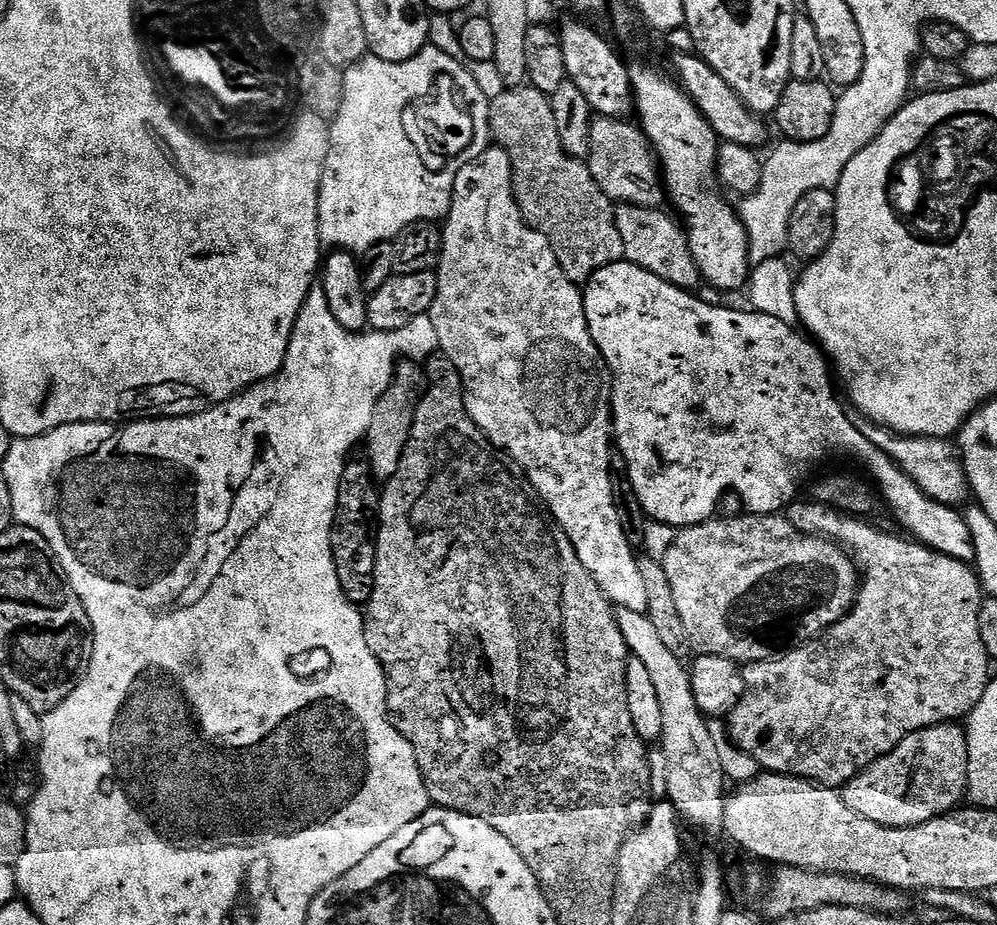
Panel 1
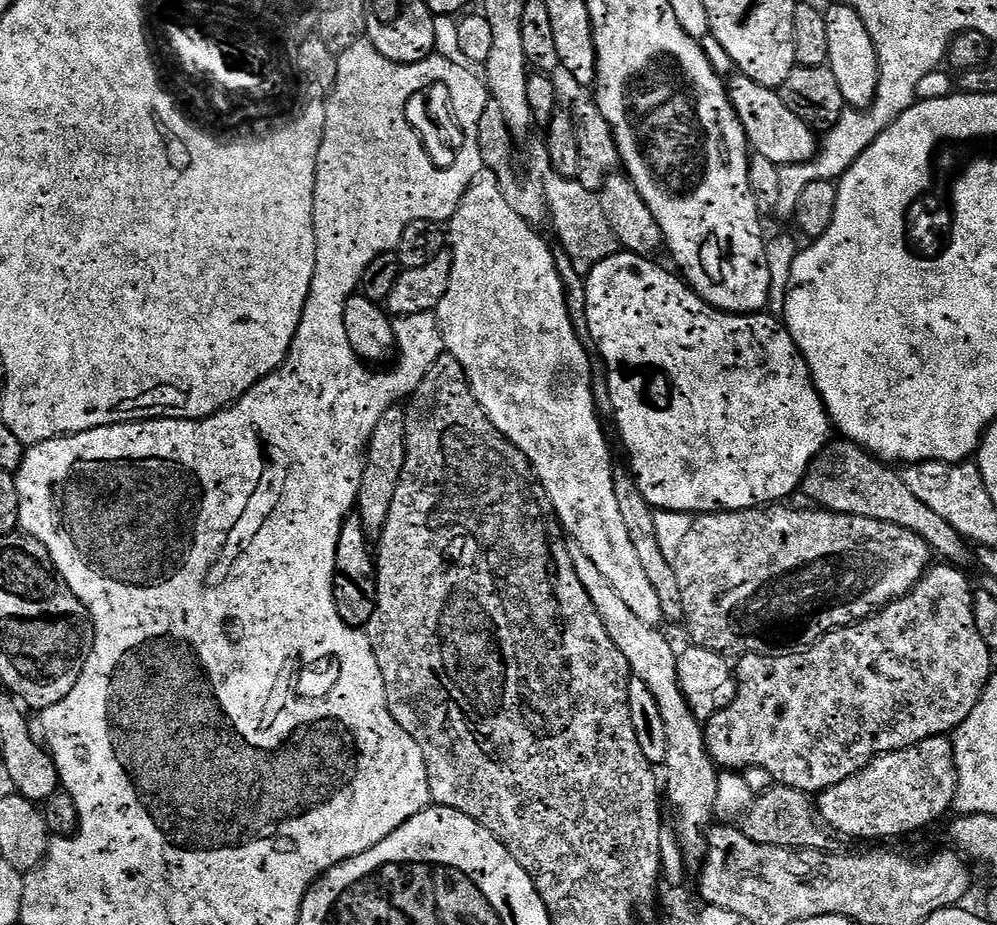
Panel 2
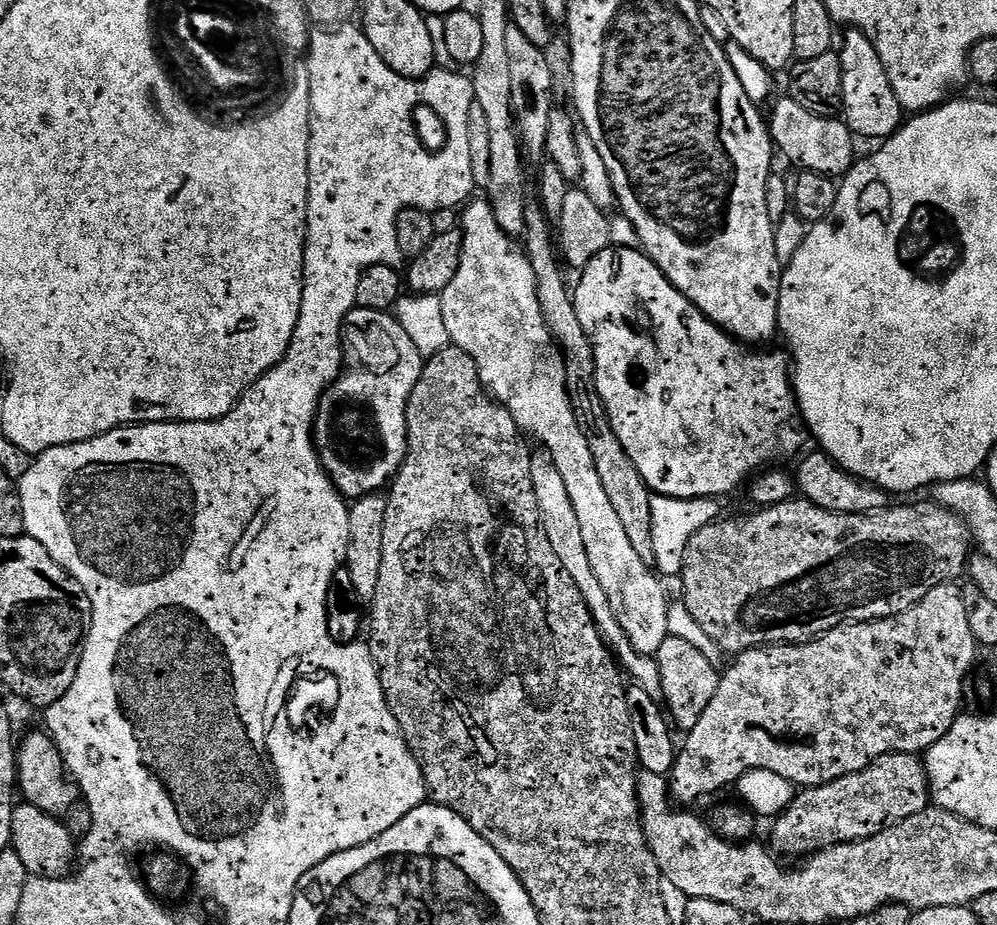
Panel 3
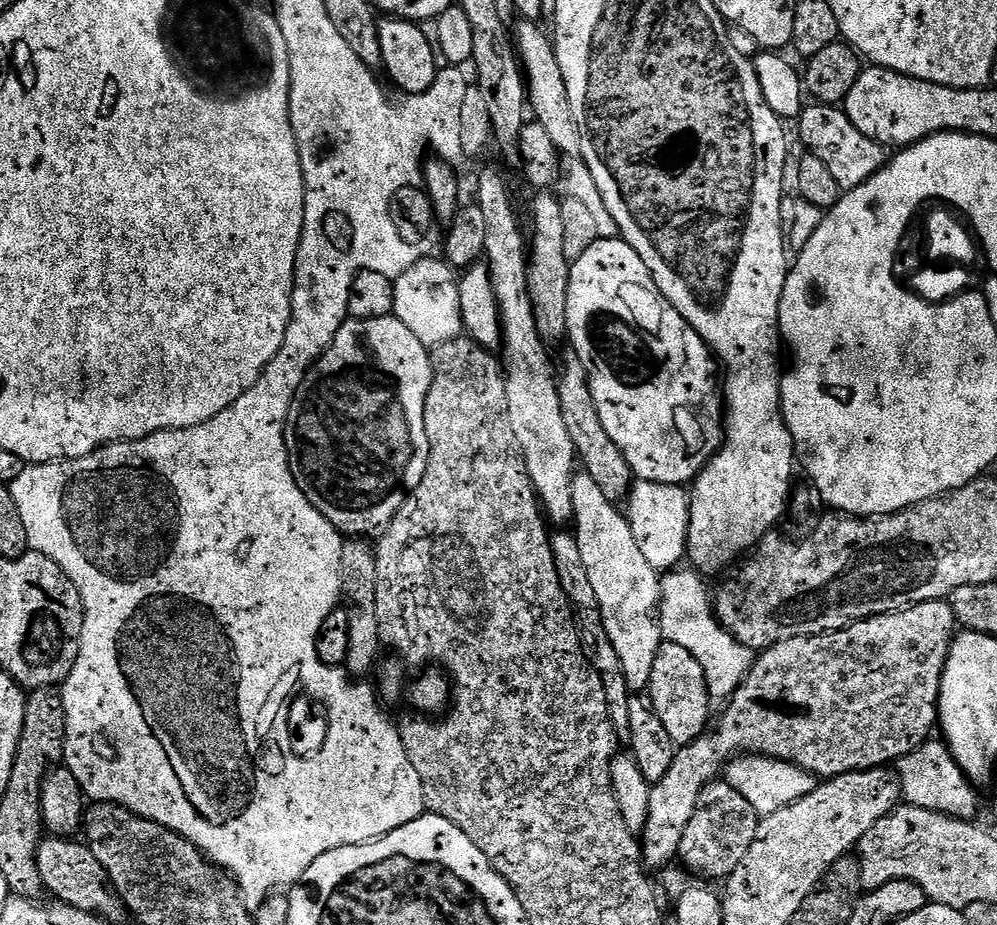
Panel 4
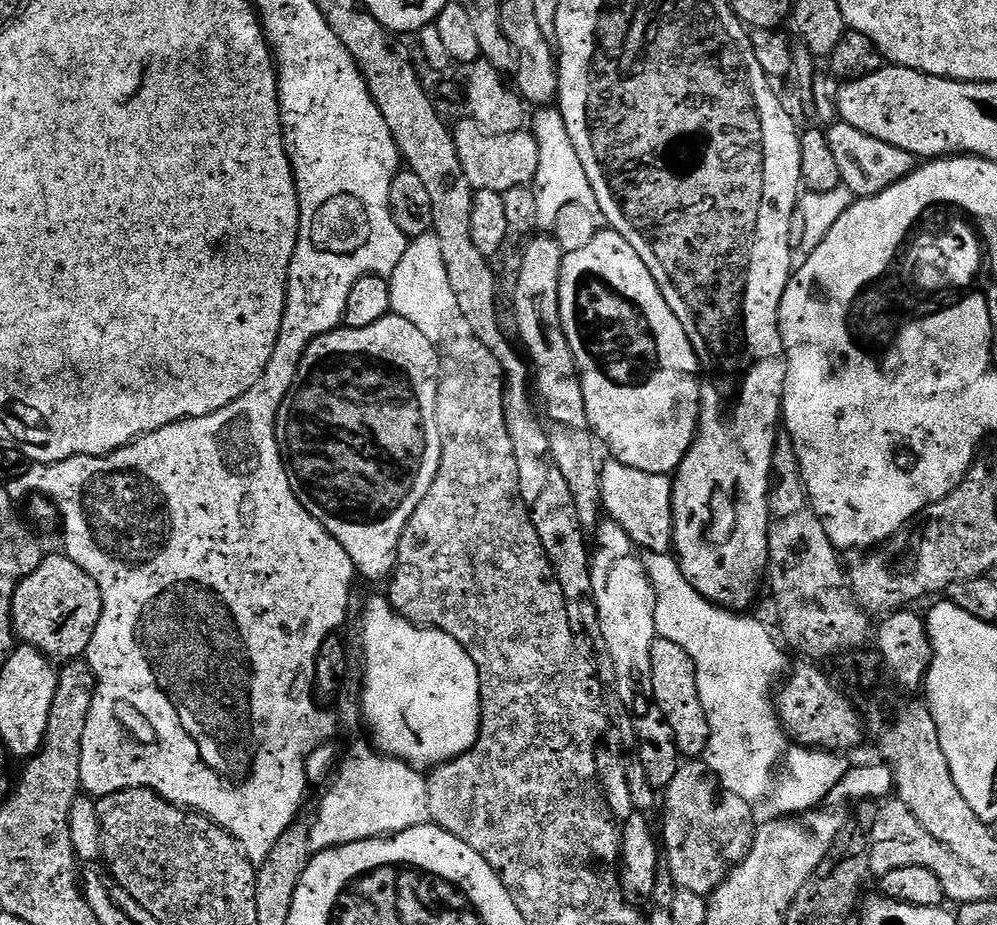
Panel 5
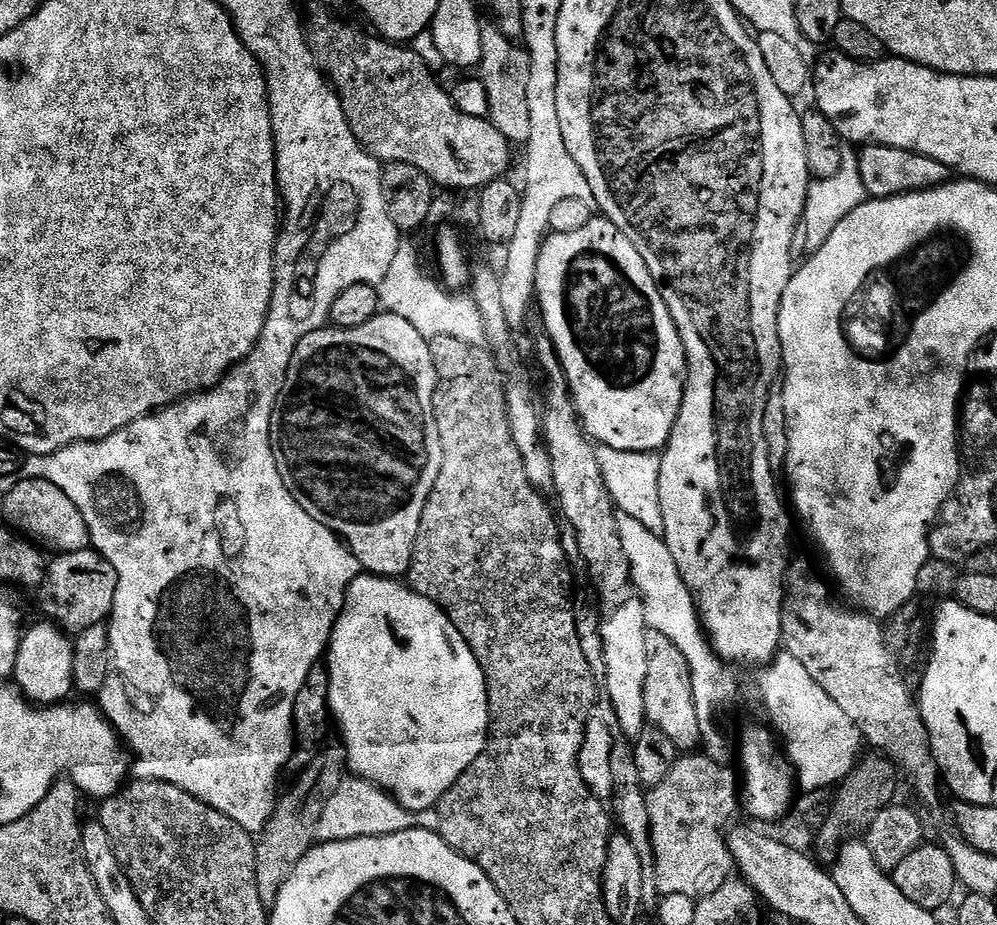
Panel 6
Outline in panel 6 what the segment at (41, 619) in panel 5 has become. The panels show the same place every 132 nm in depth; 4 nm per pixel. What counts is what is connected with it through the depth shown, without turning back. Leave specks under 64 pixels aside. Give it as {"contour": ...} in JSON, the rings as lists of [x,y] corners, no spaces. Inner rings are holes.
{"contour":[[[91,547],[84,548],[78,553],[62,553],[49,563],[48,571],[44,577],[43,584],[38,589],[40,595],[40,604],[44,607],[44,612],[49,621],[55,624],[57,628],[68,634],[79,634],[84,632],[90,626],[105,623],[112,615],[112,607],[116,601],[116,587],[118,578],[114,566],[106,562],[100,553]]]}

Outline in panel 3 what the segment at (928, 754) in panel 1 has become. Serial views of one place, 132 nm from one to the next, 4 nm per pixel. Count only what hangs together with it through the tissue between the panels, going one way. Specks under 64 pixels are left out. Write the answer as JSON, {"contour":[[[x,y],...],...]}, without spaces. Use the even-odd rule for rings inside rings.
{"contour":[[[891,752],[888,756],[878,758],[875,764],[871,764],[866,770],[855,772],[854,774],[846,774],[842,778],[838,778],[834,782],[826,782],[820,784],[816,788],[806,788],[797,791],[796,797],[792,799],[792,805],[788,807],[787,812],[781,812],[775,817],[774,824],[776,829],[773,830],[772,836],[776,839],[776,844],[788,856],[800,856],[799,858],[807,858],[814,852],[820,852],[824,848],[833,848],[835,844],[852,844],[855,840],[865,840],[874,834],[878,834],[883,828],[894,826],[898,822],[902,822],[906,818],[910,818],[914,814],[918,814],[922,810],[926,810],[930,806],[930,789],[928,787],[928,771],[924,768],[924,761],[919,755],[910,752]]]}

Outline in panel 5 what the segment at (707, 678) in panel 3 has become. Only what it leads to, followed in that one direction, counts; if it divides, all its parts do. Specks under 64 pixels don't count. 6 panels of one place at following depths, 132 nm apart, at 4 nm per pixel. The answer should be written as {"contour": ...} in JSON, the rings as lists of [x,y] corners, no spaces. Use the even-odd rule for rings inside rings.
{"contour":[[[657,638],[650,650],[650,674],[651,699],[662,710],[662,714],[666,714],[666,722],[670,722],[670,730],[674,730],[681,757],[703,757],[710,742],[710,722],[706,722],[706,710],[702,710],[696,671],[694,662],[690,662],[690,654],[686,654],[686,650],[682,650],[682,646],[676,645],[675,642]]]}

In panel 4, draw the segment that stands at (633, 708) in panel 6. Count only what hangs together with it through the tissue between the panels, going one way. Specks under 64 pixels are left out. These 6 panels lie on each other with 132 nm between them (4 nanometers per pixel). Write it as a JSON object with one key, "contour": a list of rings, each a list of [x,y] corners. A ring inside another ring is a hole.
{"contour":[[[583,470],[577,471],[572,478],[572,501],[574,502],[574,535],[578,542],[578,550],[582,550],[582,562],[586,566],[586,574],[590,574],[590,583],[594,585],[594,594],[598,594],[598,602],[602,610],[602,622],[606,626],[606,634],[610,634],[610,642],[614,642],[614,651],[622,662],[622,674],[626,674],[626,682],[633,693],[640,694],[647,689],[650,682],[650,670],[654,670],[654,654],[658,654],[658,646],[662,642],[658,609],[660,607],[660,581],[658,572],[646,562],[642,550],[638,550],[638,542],[632,533],[625,513],[620,512],[615,503],[602,494],[602,490]]]}

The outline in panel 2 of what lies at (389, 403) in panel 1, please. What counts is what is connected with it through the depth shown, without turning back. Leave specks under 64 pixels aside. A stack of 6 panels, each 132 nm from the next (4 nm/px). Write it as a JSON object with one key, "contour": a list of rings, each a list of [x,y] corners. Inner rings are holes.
{"contour":[[[392,405],[380,416],[369,436],[355,509],[356,515],[363,522],[363,528],[370,538],[379,537],[384,531],[386,518],[389,517],[390,503],[393,501],[394,491],[401,478],[402,466],[405,465],[405,414],[406,410],[401,405]]]}

